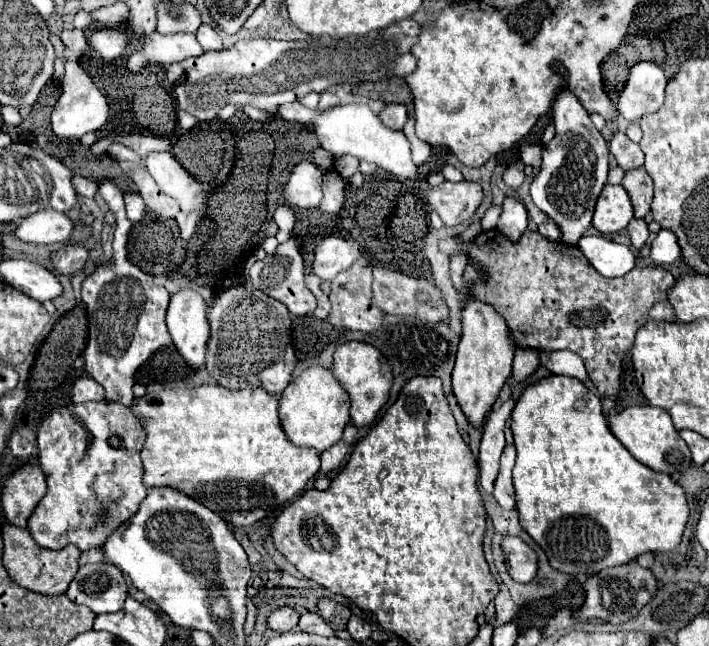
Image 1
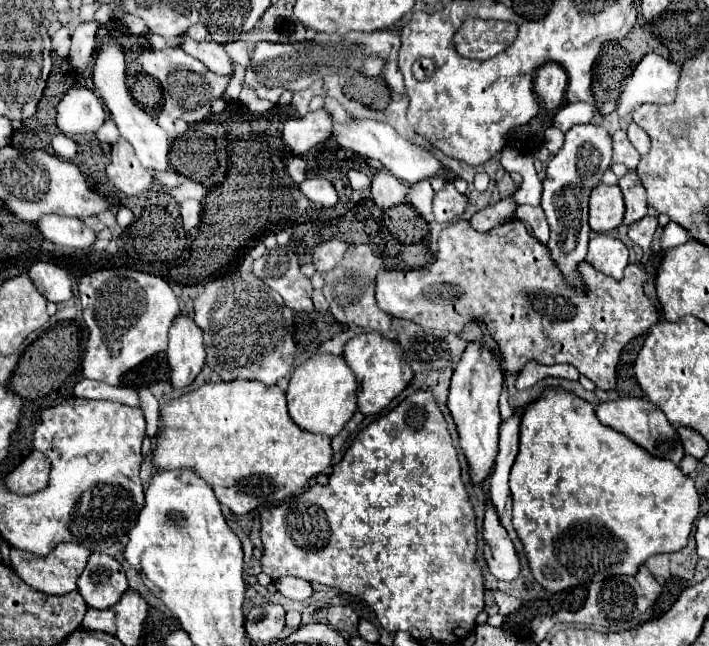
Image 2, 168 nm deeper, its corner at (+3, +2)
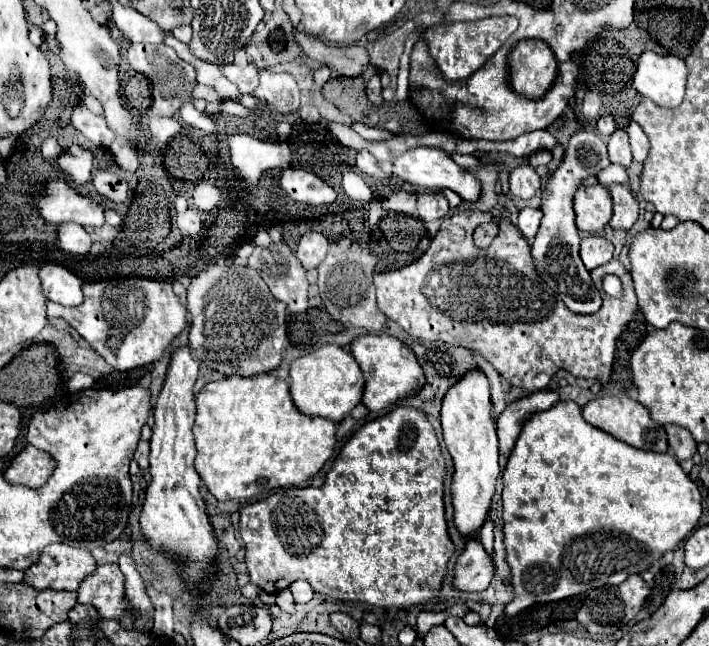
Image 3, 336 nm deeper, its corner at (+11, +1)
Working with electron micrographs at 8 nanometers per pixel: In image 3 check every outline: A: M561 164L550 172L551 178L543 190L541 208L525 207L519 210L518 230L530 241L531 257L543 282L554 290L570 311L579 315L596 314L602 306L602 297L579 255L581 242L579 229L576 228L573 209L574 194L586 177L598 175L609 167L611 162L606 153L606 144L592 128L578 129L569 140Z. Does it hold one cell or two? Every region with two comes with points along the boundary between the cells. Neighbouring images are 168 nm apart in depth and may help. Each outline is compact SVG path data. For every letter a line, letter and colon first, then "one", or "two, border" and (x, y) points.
A: two, border (541, 208), (542, 215), (539, 227), (530, 241)

